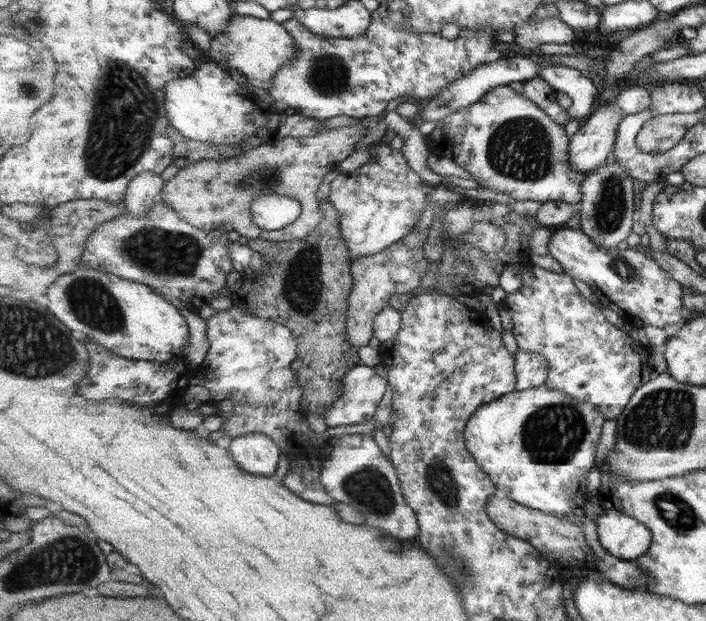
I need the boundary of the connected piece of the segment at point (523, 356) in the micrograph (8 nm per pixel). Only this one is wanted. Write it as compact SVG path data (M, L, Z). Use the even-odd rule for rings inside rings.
M518 348L516 356L516 390L541 388L548 383L550 364L547 358L535 351Z

